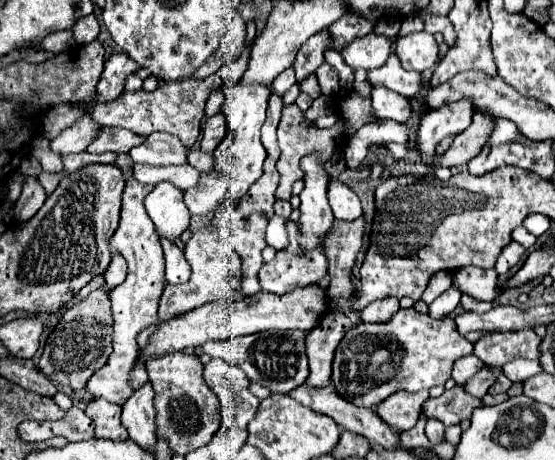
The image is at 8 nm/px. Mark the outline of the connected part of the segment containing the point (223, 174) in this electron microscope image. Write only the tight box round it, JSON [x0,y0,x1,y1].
[185,83,269,215]

